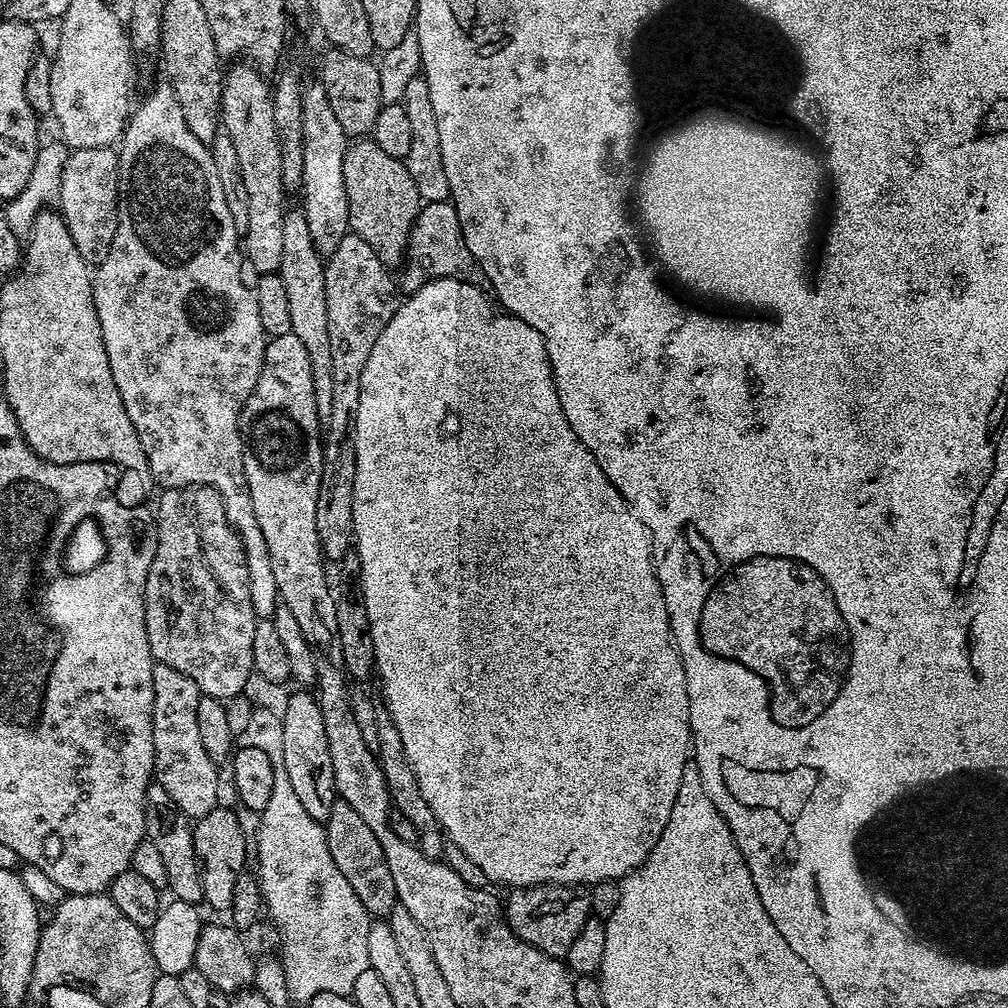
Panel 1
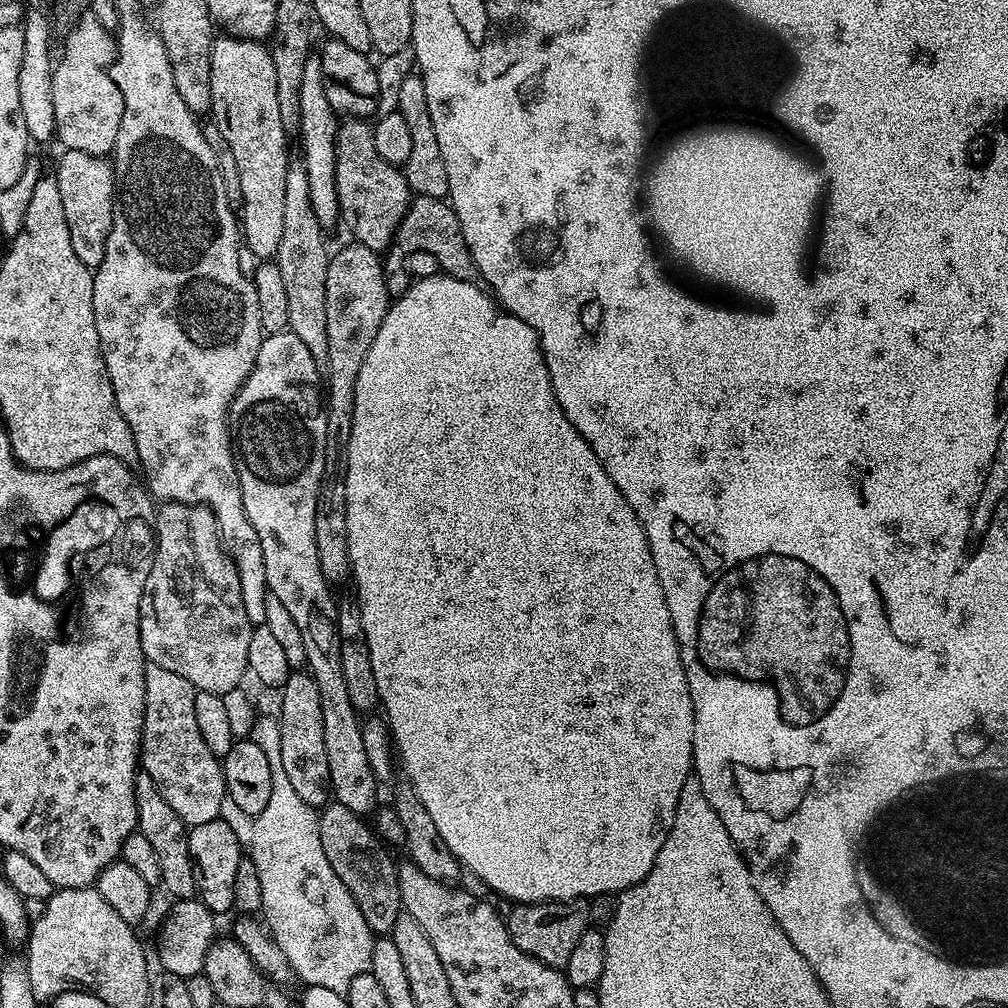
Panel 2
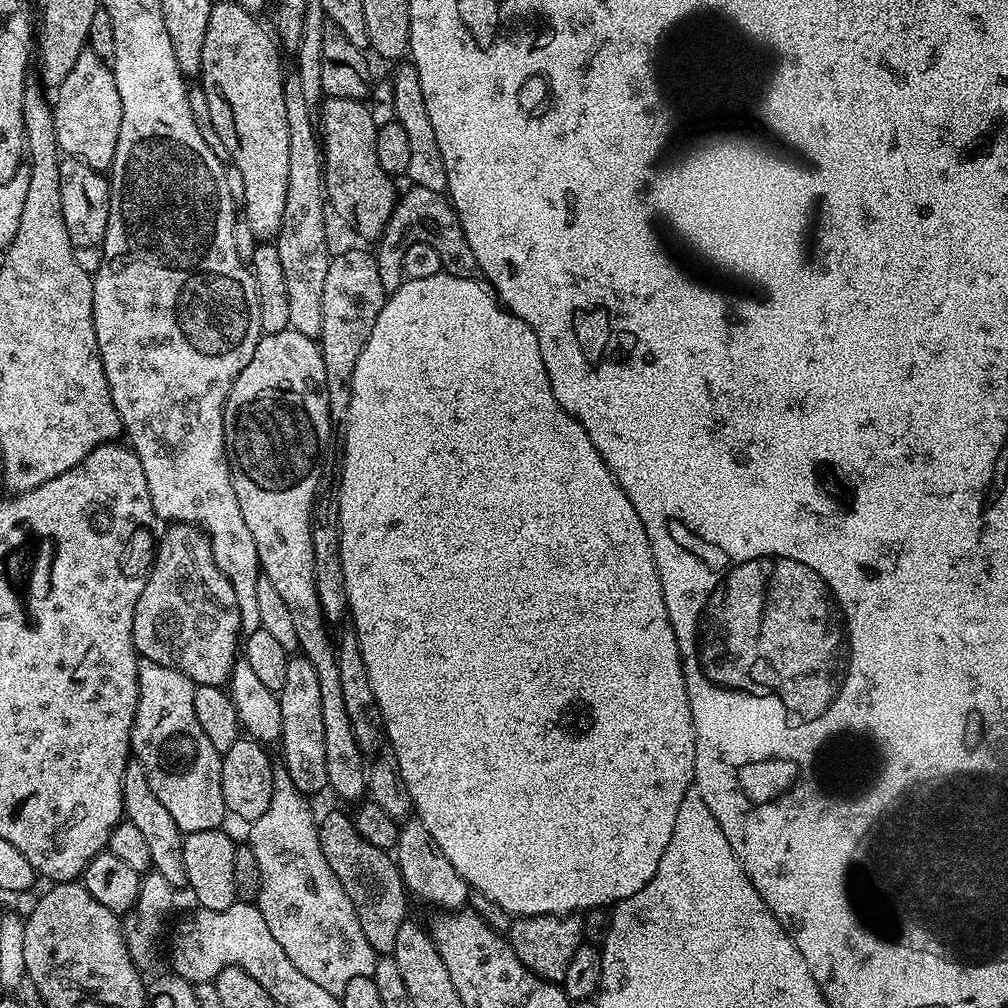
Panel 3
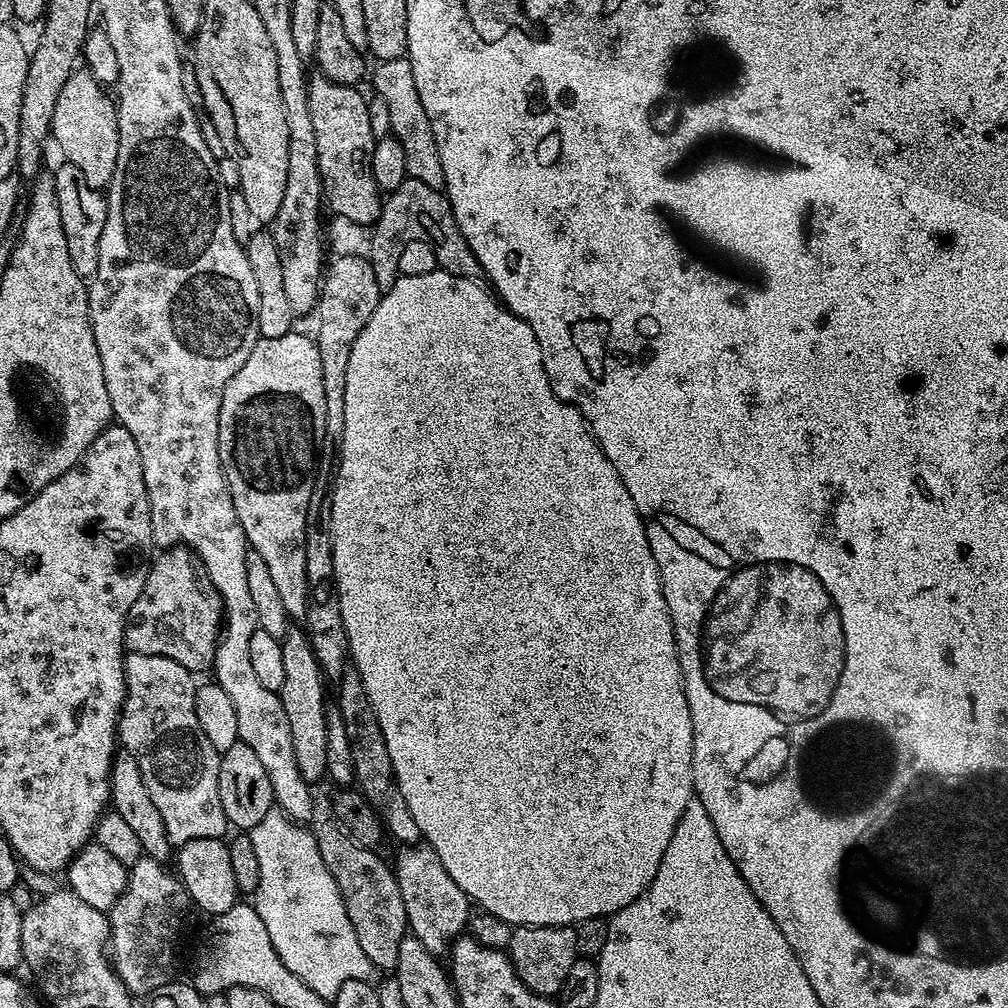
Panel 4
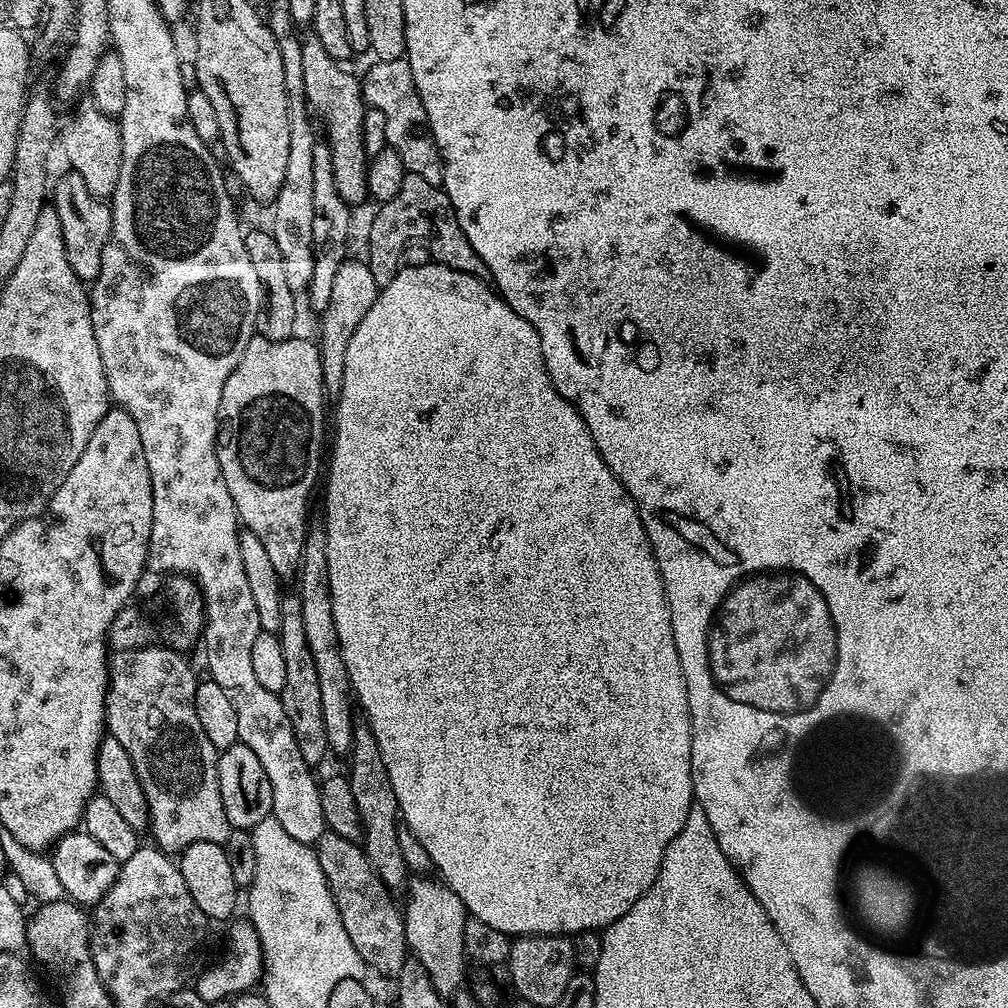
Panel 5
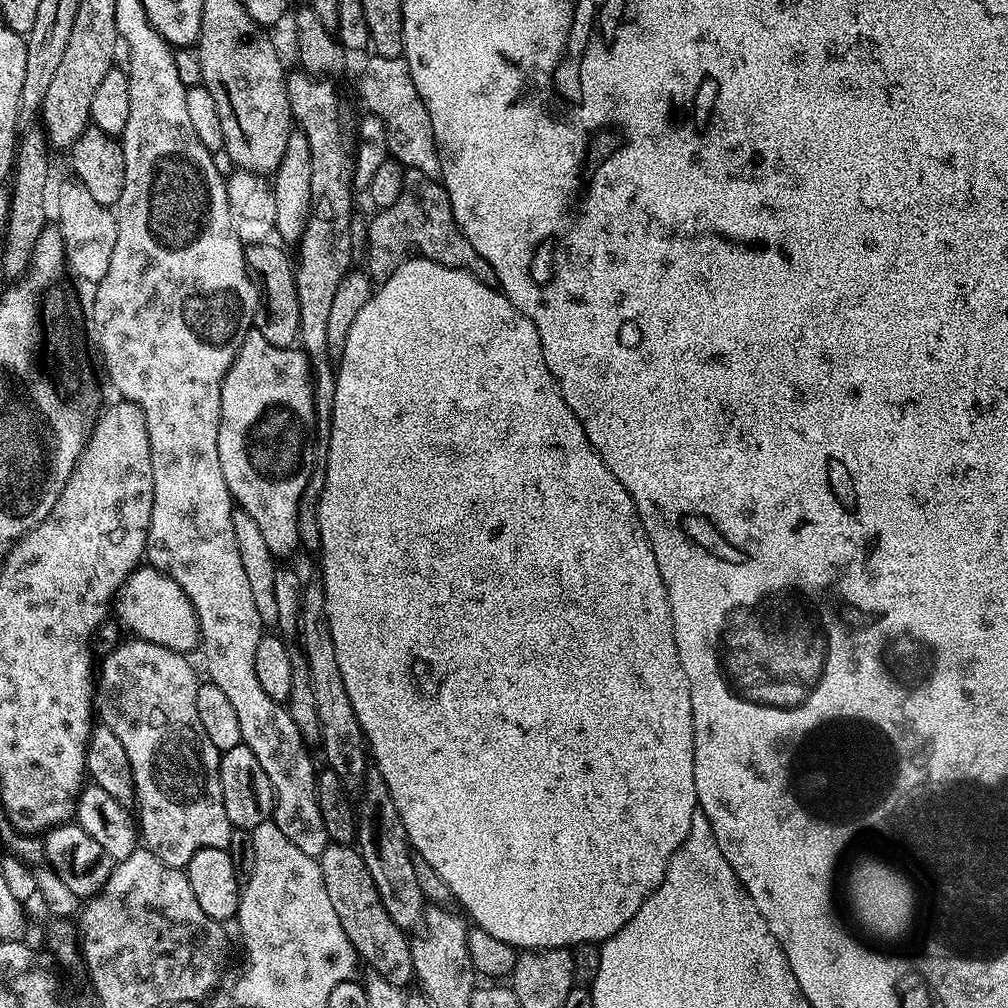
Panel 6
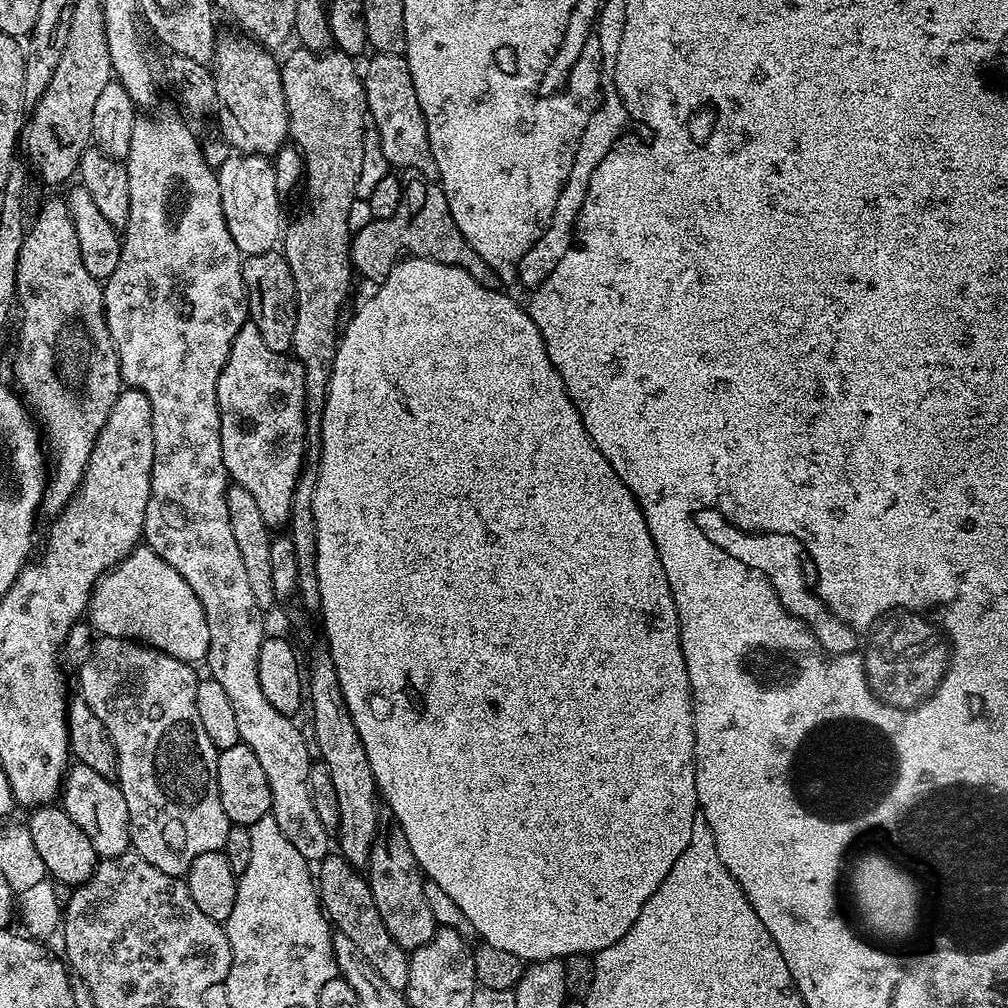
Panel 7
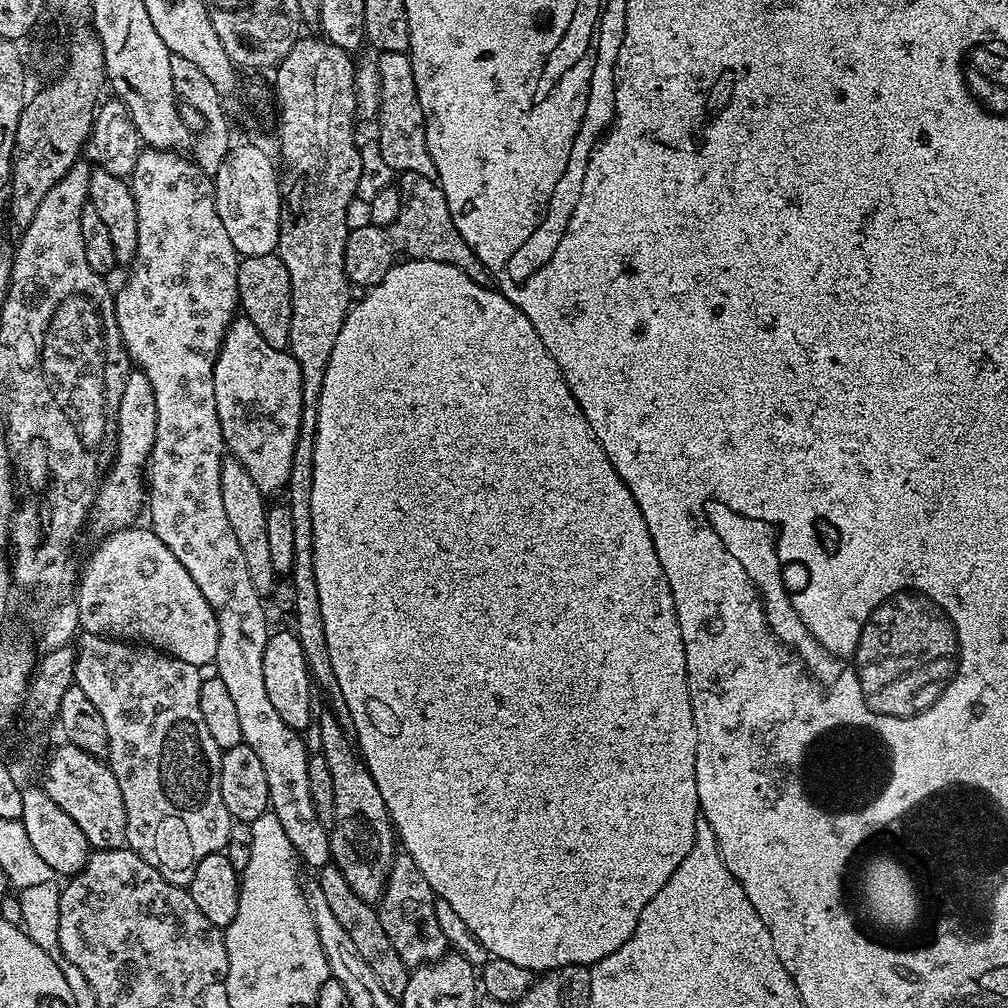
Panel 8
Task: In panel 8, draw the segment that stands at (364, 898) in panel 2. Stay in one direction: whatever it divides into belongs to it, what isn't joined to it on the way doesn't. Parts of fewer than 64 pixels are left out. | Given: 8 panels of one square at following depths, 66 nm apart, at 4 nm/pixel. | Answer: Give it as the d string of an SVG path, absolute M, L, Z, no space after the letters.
M329 862L325 868L319 869L318 879L322 886L322 895L326 897L326 902L330 905L330 911L338 917L338 923L346 929L346 934L354 941L354 950L370 966L374 978L382 985L382 990L386 994L399 998L406 994L406 982L410 975L410 969L398 958L398 950L390 946L390 938L386 938L386 930L382 930L380 913L369 901L358 898L354 890L350 890L350 882L342 878L342 870L338 870L336 865Z

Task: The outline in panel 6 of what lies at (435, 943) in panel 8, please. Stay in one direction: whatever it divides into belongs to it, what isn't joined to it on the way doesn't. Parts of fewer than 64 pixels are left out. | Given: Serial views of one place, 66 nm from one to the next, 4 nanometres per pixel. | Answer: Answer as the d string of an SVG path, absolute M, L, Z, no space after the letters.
M365 771L360 790L355 839L360 857L362 862L366 862L366 870L370 870L370 878L374 878L374 886L378 886L378 898L382 898L386 914L394 918L399 928L415 929L423 921L426 901L422 894L422 886L418 886L418 878L414 878L413 852L408 843L406 826L402 826L398 806L394 806L394 798L390 798L390 790L380 772Z

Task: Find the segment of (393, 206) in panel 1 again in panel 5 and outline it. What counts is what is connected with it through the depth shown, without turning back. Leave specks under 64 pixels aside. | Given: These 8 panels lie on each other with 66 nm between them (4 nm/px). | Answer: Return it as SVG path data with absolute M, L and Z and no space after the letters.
M311 34L305 35L300 42L302 50L302 83L306 86L304 99L315 119L324 123L323 139L330 150L330 162L334 170L334 186L338 194L349 206L360 206L369 199L366 184L366 170L369 156L362 142L362 118L364 117L364 94L360 90L361 77L344 69L341 61L330 58L322 47L322 42Z

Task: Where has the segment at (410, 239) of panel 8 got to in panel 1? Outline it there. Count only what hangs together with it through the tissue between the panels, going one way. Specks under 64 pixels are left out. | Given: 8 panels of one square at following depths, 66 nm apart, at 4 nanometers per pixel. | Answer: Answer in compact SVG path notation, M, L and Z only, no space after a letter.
M448 200L427 202L421 207L412 227L410 256L429 272L427 274L429 277L441 280L466 280L481 290L489 287L484 272L476 265L476 259L466 246L462 226L458 222L456 205Z

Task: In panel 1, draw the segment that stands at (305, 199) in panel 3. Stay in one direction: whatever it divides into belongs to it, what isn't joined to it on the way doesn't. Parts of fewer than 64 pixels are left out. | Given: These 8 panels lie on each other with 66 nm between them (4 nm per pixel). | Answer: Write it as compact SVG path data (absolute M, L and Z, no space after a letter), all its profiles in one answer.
M301 210L285 211L282 222L282 266L279 275L286 286L286 303L290 306L291 332L306 346L310 357L310 374L314 378L314 402L321 421L328 421L334 402L334 362L330 359L330 326L326 318L325 257L310 238L306 214Z

